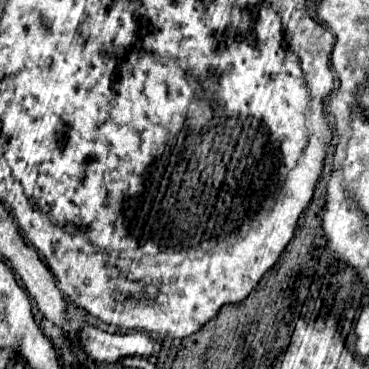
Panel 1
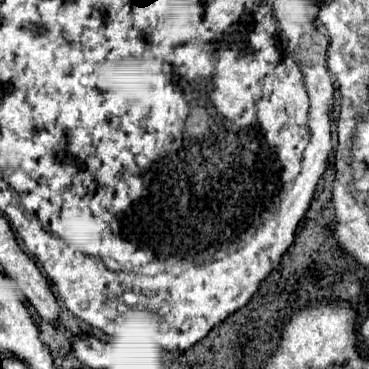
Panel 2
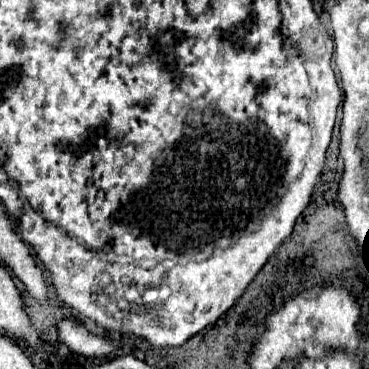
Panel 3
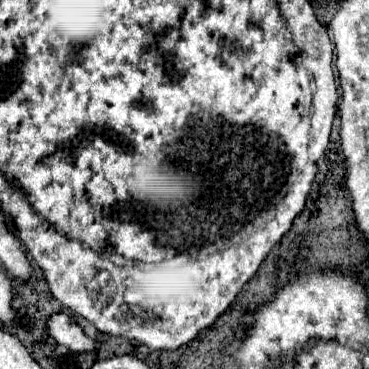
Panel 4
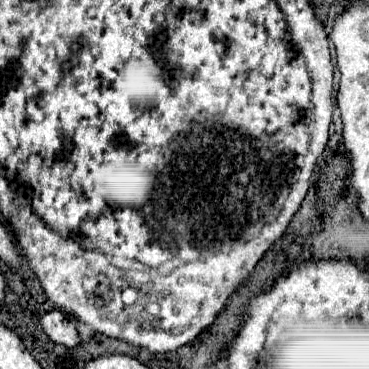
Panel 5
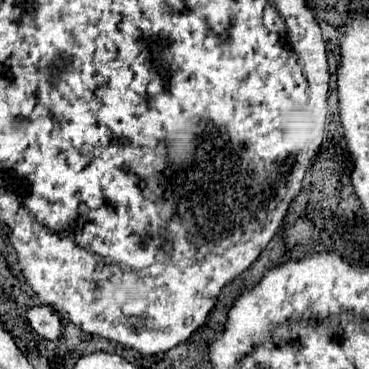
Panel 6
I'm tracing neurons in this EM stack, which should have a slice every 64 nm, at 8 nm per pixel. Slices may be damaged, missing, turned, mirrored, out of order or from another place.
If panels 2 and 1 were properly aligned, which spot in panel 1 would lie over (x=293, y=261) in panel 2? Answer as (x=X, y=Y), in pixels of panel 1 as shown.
(x=292, y=256)

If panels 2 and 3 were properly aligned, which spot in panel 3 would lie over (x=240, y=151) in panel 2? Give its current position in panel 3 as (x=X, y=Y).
(x=242, y=145)

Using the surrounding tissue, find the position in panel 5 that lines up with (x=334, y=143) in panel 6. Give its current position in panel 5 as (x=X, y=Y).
(x=338, y=140)

